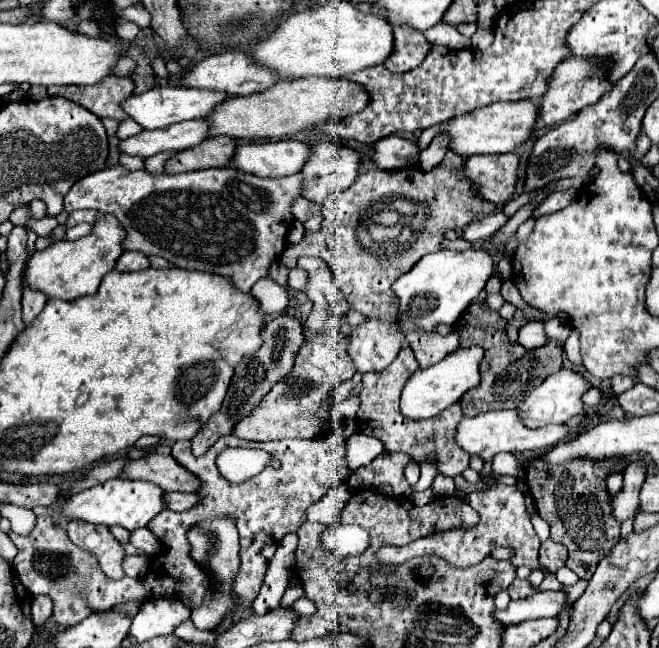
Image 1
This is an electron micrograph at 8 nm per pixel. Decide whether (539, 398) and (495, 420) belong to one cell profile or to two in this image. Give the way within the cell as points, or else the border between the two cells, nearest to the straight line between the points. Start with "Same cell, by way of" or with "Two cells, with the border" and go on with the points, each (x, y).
Two cells, with the border (515, 409), (519, 413), (522, 423), (526, 427), (528, 427), (528, 429), (539, 429), (540, 427), (545, 427), (546, 425), (551, 424), (565, 424)

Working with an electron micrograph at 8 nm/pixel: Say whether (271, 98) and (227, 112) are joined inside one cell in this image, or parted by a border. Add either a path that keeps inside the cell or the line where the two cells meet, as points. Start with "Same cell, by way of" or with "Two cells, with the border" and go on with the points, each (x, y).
Same cell, by way of (249, 103)

